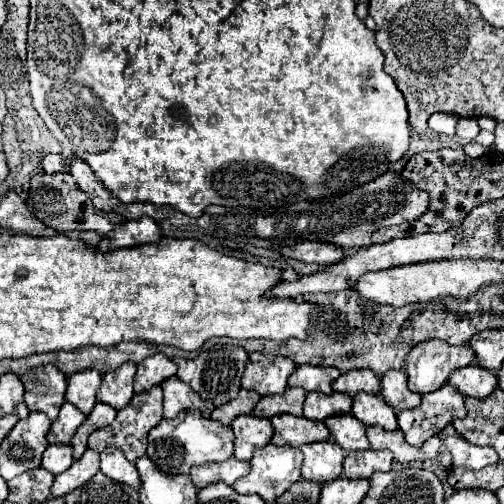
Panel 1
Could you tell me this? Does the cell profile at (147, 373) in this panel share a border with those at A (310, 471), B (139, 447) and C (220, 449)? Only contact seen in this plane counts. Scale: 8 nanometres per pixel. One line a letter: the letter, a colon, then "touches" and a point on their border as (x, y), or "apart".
A: apart
B: touches (147, 389)
C: apart

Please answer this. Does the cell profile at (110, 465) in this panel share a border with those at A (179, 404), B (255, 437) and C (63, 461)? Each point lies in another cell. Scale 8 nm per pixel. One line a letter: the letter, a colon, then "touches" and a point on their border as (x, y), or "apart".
A: apart
B: apart
C: apart

